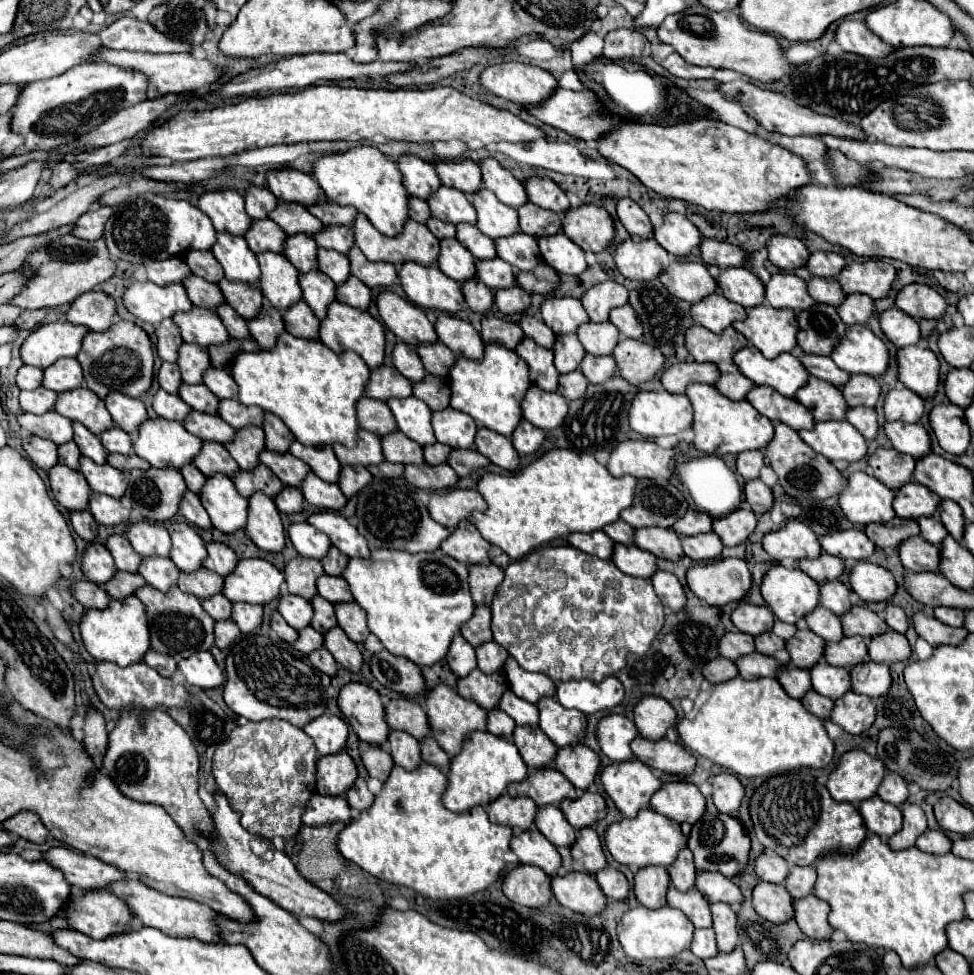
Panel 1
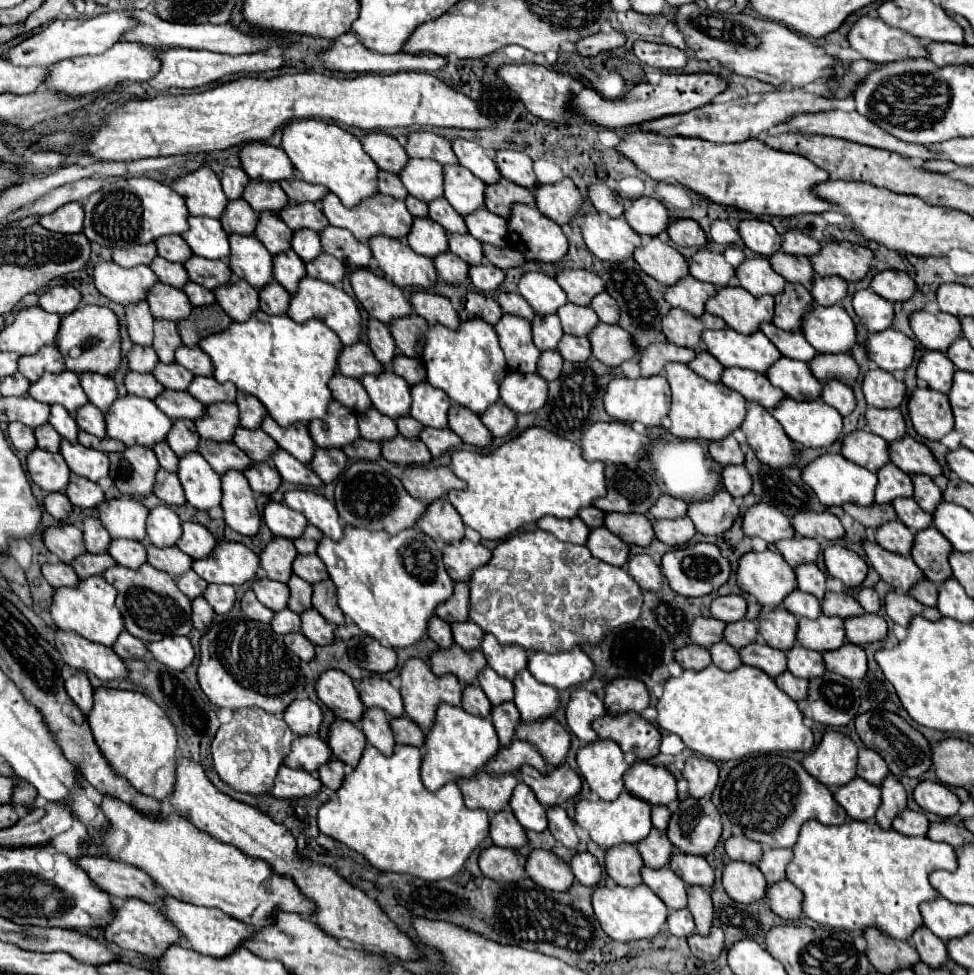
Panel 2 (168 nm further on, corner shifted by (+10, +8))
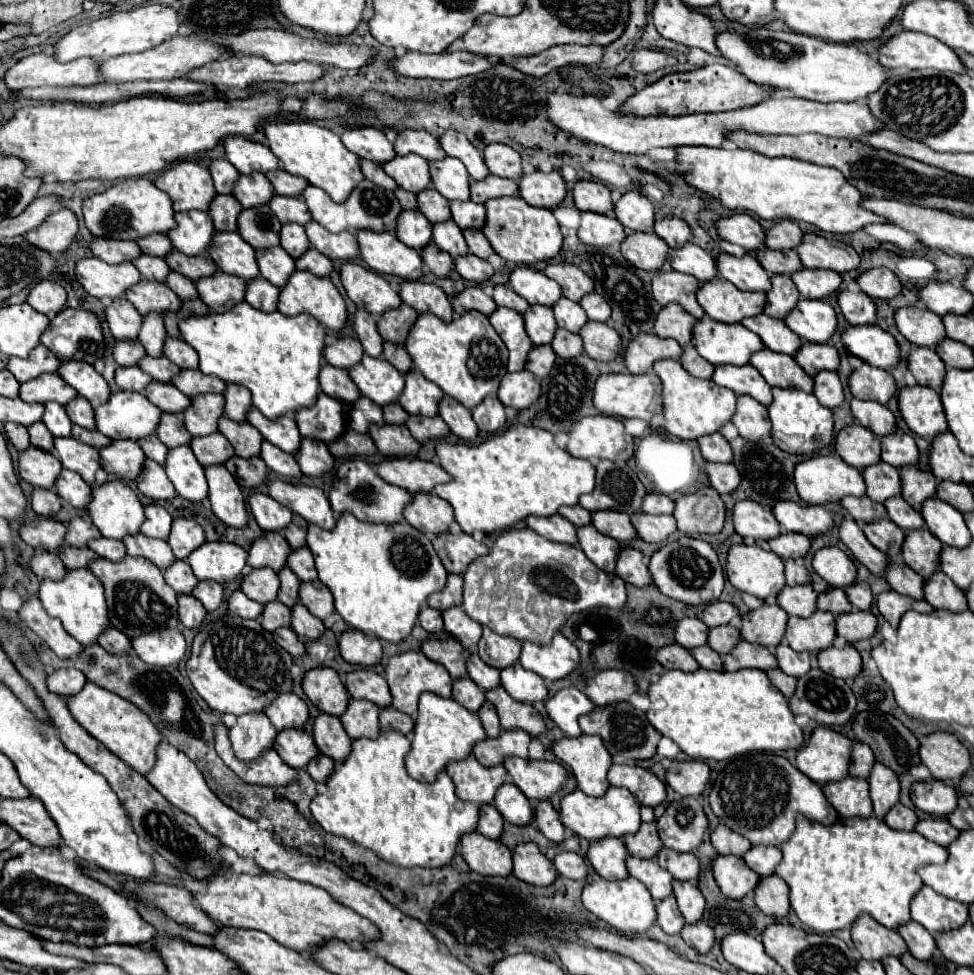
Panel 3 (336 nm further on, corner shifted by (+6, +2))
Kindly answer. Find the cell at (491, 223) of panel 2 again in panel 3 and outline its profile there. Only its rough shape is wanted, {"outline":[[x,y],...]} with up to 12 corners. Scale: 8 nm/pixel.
{"outline":[[451,201],[453,221],[461,229],[485,227],[485,207]]}

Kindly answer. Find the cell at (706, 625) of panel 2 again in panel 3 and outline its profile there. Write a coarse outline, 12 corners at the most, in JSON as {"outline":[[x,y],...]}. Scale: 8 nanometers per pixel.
{"outline":[[681,619],[675,639],[685,649],[707,645],[701,619]]}

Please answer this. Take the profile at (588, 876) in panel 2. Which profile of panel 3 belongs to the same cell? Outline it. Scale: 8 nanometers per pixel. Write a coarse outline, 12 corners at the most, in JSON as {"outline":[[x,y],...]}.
{"outline":[[559,853],[553,863],[567,879],[587,879],[587,863],[577,853]]}

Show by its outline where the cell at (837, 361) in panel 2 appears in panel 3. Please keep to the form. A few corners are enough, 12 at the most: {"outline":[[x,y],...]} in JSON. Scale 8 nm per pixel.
{"outline":[[803,343],[795,361],[809,373],[837,371],[833,345]]}

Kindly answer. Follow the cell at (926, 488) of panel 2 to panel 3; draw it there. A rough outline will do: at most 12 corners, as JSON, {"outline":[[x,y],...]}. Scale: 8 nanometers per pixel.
{"outline":[[901,469],[903,499],[917,511],[935,497],[933,473]]}

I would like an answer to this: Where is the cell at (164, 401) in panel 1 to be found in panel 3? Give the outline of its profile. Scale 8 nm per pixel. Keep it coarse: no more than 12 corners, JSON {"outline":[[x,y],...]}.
{"outline":[[117,367],[115,381],[125,391],[145,391],[149,375],[139,367]]}

